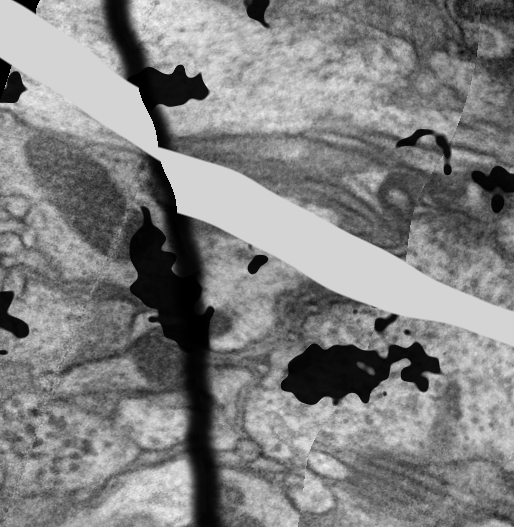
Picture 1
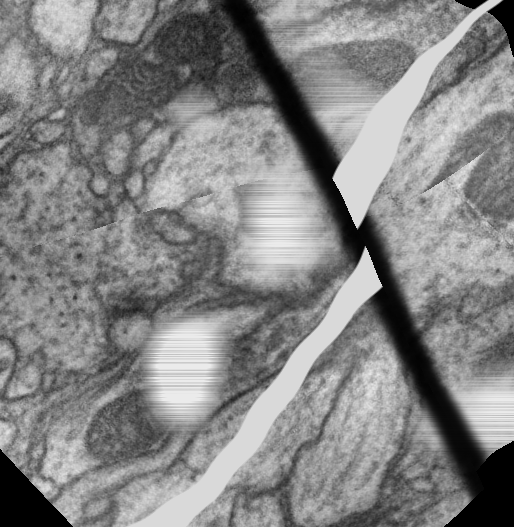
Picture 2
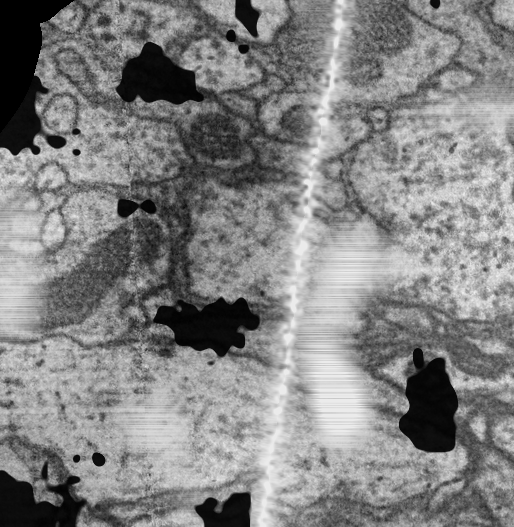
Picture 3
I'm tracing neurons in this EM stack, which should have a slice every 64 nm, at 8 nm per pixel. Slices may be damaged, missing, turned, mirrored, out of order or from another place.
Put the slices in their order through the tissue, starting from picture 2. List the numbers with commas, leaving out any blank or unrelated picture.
2, 1, 3

